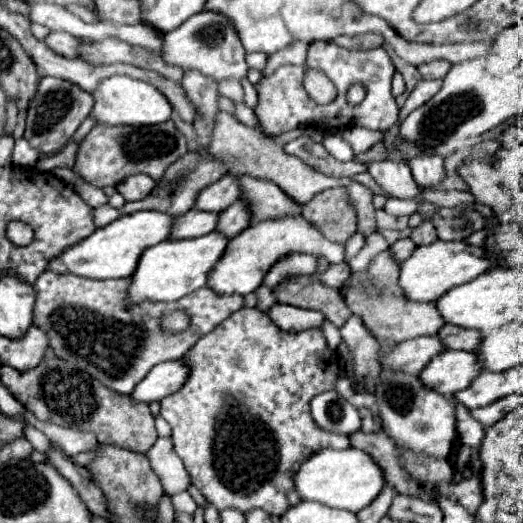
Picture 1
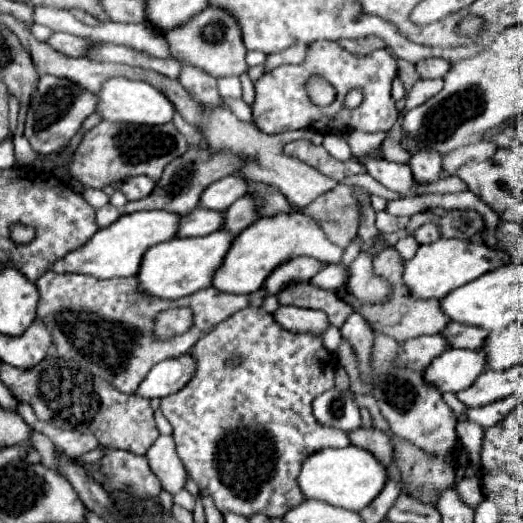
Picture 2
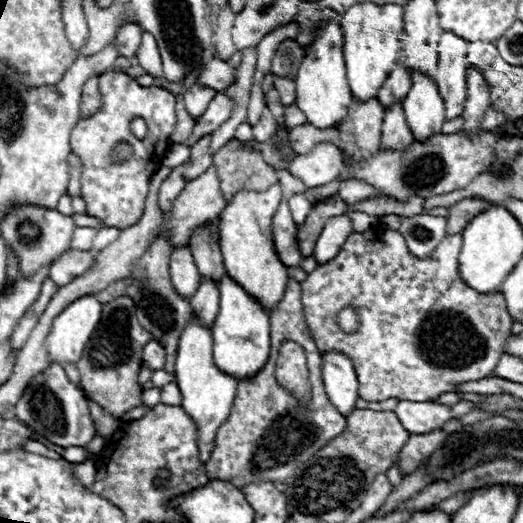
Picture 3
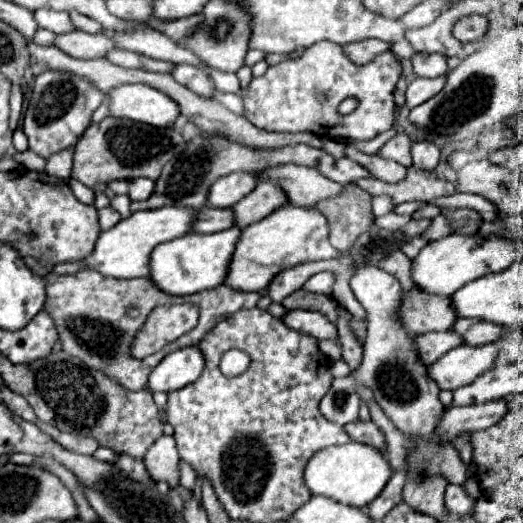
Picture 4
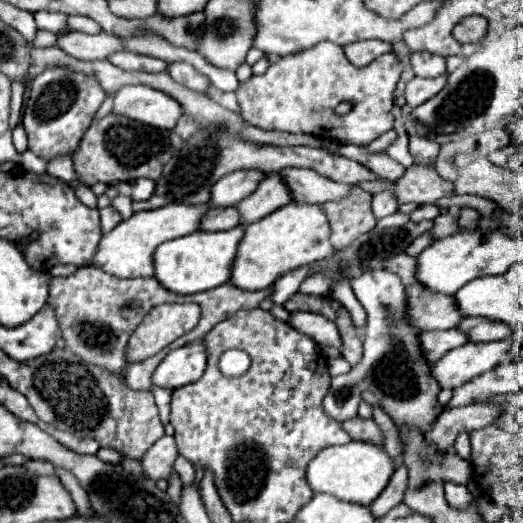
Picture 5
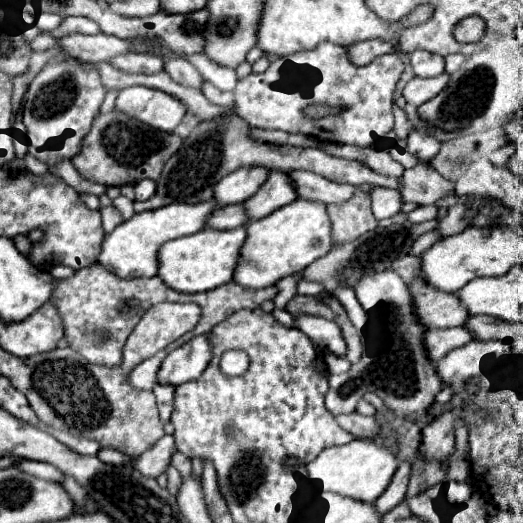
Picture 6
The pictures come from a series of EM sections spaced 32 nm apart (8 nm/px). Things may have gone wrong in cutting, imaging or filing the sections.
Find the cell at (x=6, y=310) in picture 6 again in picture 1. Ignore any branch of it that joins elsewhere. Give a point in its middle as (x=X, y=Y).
(x=8, y=304)

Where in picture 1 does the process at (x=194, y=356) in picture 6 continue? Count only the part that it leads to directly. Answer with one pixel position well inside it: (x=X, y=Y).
(x=167, y=377)

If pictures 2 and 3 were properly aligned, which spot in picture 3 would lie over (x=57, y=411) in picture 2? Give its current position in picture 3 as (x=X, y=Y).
(x=340, y=502)

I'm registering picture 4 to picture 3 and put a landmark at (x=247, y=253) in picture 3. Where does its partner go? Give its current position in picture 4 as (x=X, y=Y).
(x=265, y=245)

